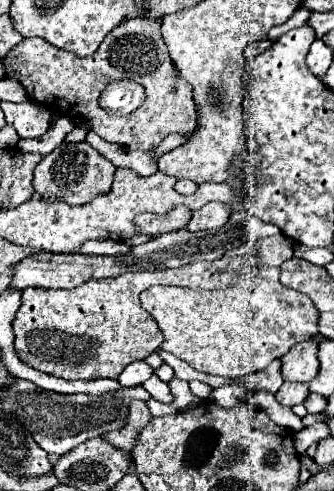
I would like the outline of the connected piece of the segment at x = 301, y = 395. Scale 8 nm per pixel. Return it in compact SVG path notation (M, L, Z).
M283 382L283 386L277 390L275 398L283 406L295 406L301 404L309 394L309 386L303 382Z

